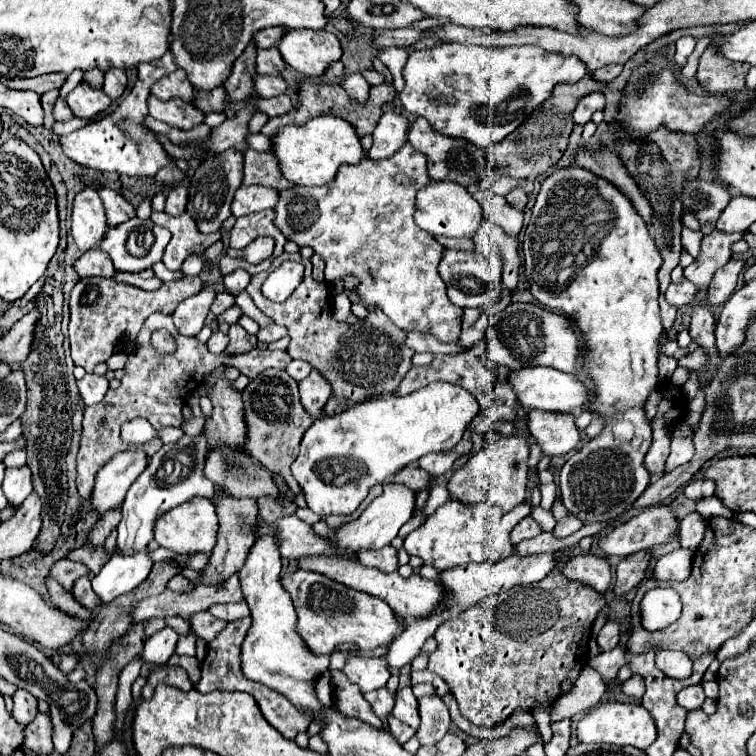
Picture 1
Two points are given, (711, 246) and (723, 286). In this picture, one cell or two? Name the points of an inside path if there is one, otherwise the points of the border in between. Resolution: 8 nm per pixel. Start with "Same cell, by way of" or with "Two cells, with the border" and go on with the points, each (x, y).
Two cells, with the border (707, 289), (710, 286), (714, 273), (720, 267), (729, 263), (731, 258)

